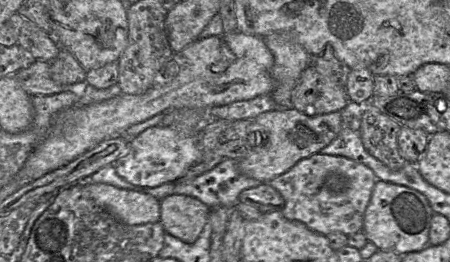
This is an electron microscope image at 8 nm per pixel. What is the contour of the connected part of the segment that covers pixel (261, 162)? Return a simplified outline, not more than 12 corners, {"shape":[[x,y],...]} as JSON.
{"shape":[[277,108],[253,119],[266,142],[237,160],[268,183],[329,145],[340,111]]}

